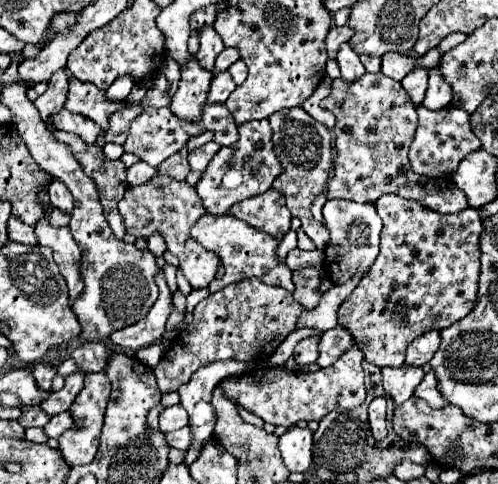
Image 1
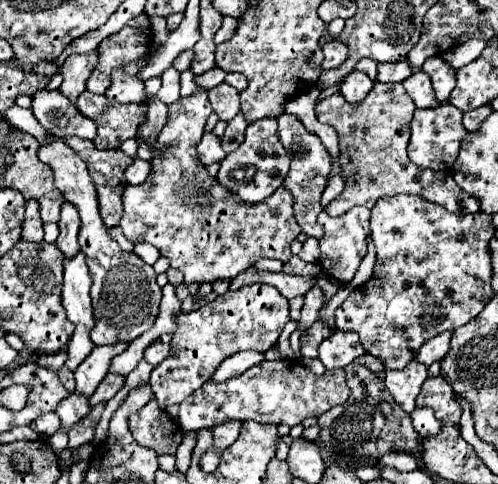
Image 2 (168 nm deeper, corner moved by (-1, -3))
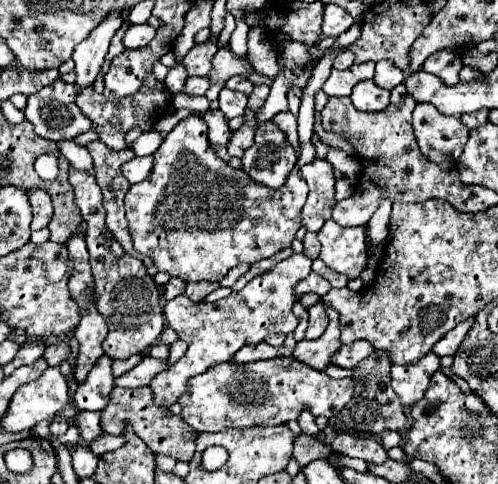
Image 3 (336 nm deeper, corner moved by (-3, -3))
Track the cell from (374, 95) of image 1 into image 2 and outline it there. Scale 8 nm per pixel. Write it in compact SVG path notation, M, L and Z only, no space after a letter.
M375 82L365 102L353 106L337 92L317 104L317 120L335 128L339 136L339 164L343 168L345 190L331 204L325 206L329 216L341 216L353 206L373 208L377 200L397 194L421 196L429 202L445 206L453 214L475 214L481 212L481 204L475 196L465 194L455 182L451 172L433 172L419 168L407 156L409 124L415 112L415 104L405 92L403 84L381 84Z

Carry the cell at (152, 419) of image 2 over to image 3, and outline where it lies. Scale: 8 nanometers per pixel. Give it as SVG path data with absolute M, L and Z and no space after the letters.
M141 386L141 388L113 388L111 390L109 404L101 410L101 426L103 426L103 432L113 434L113 436L121 436L121 430L123 430L123 426L127 422L133 426L135 434L155 454L167 454L167 456L173 456L173 458L185 460L185 462L189 462L193 458L197 432L191 430L191 426L187 426L181 416L171 414L167 408L155 406L153 394L151 394L151 388L149 386Z

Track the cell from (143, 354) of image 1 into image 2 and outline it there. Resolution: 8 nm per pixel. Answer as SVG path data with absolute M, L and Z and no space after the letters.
M157 340L157 342L153 342L153 344L145 350L145 360L149 360L153 366L157 366L159 362L163 362L163 358L169 356L169 350L171 350L169 344Z

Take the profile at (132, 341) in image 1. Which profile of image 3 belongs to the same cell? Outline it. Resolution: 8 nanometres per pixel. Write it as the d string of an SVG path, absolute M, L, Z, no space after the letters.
M103 354L99 362L91 368L85 382L79 384L73 400L79 410L103 410L109 400L109 392L113 388L113 372L111 372L111 358Z

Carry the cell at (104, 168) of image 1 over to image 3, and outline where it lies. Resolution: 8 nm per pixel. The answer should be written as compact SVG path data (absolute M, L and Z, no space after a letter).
M99 140L87 144L87 150L89 150L91 158L93 158L93 170L95 170L95 176L97 176L97 184L99 184L99 188L101 188L101 192L103 192L103 206L105 206L105 212L107 212L107 230L109 230L109 232L113 234L113 238L115 238L115 240L125 248L127 254L131 254L131 256L143 260L145 266L151 266L151 264L153 264L151 258L139 254L139 252L133 248L131 236L129 236L129 232L127 232L125 210L123 210L123 198L125 198L127 190L131 188L131 184L129 184L127 178L121 174L121 166L123 166L125 162L129 162L129 160L135 158L133 150L131 150L131 148L125 148L125 150L115 152L115 150L109 150L109 148L107 148L103 142L99 142Z

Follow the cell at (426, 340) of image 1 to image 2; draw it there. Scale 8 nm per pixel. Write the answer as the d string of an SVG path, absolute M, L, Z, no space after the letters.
M449 330L449 332L445 332L445 334L439 334L437 338L425 342L425 346L421 346L421 350L419 350L419 354L417 354L415 360L423 362L423 364L427 364L427 366L431 366L433 362L439 362L439 360L449 352L451 334L453 334L453 332Z

